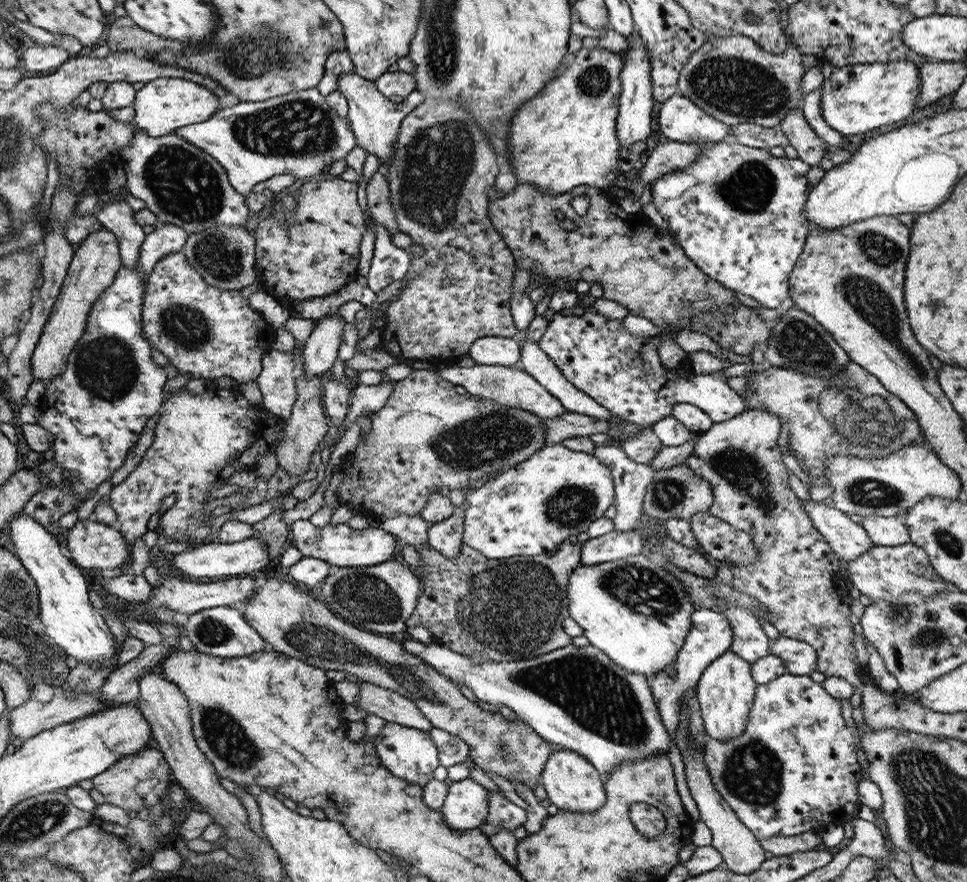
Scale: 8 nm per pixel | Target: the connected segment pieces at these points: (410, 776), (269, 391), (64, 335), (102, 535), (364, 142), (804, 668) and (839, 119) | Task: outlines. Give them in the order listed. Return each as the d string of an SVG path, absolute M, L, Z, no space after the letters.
M388 723L384 724L382 731L375 738L376 756L380 758L384 768L396 776L396 779L404 780L410 785L417 785L422 789L433 780L434 770L440 766L439 750L428 731Z
M296 343L292 353L272 349L263 357L263 371L256 378L264 408L274 416L288 419L298 399L295 383Z
M105 227L98 233L93 233L84 243L75 248L70 268L64 279L60 294L54 302L48 321L42 329L42 335L36 343L36 350L32 353L32 376L48 384L56 376L67 370L68 356L87 332L87 320L94 304L100 296L115 282L115 276L123 266L120 256L119 242L114 233Z
M89 518L77 521L67 531L66 552L82 568L100 568L109 572L133 559L123 533L111 525Z
M355 71L342 73L338 77L338 90L347 98L349 109L346 119L351 122L356 144L364 147L368 154L375 154L379 158L380 170L387 174L387 168L394 161L392 153L394 153L394 143L400 130L400 123L418 103L426 99L424 94L414 89L408 96L401 99L388 98L377 89L375 81L366 80Z
M780 635L771 639L769 652L778 656L785 665L786 673L793 676L810 676L816 671L816 652L804 641Z
M908 60L858 63L835 68L820 85L820 108L830 128L841 135L864 134L880 126L902 122L916 108L920 93L920 65Z

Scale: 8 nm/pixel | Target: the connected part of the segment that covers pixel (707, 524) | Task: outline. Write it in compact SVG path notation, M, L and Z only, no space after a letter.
M708 511L696 512L690 517L689 523L698 544L704 548L705 554L710 559L714 558L729 565L734 564L734 566L750 565L750 558L758 555L758 548L752 548L752 542L748 534L739 531L717 516L712 516L712 513Z

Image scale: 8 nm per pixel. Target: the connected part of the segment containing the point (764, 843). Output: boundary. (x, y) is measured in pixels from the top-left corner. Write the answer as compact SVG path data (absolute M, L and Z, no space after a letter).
M808 831L794 836L776 835L766 839L758 839L760 846L766 852L772 852L776 856L816 851L816 846L822 842L822 834Z

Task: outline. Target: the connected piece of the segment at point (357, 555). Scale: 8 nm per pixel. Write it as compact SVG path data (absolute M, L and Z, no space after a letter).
M296 520L290 525L290 532L292 532L293 544L302 552L302 556L317 558L318 560L326 561L330 564L335 564L339 567L372 567L378 564L383 564L392 560L394 556L399 556L398 537L391 532L386 531L382 527L372 527L358 530L352 528L347 523L326 524L324 528L316 528L310 520Z

